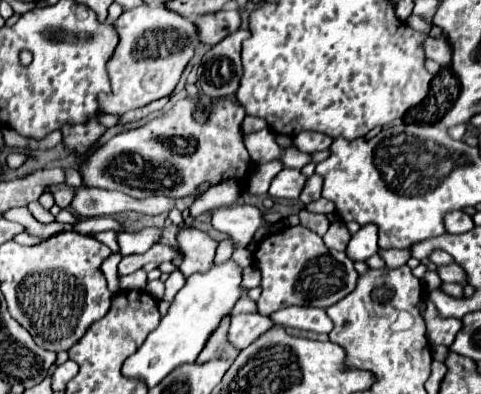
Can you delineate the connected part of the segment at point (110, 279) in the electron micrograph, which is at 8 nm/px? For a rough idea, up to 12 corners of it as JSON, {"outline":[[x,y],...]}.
{"outline":[[112,253],[101,270],[113,294],[120,291],[117,268],[122,255]]}

